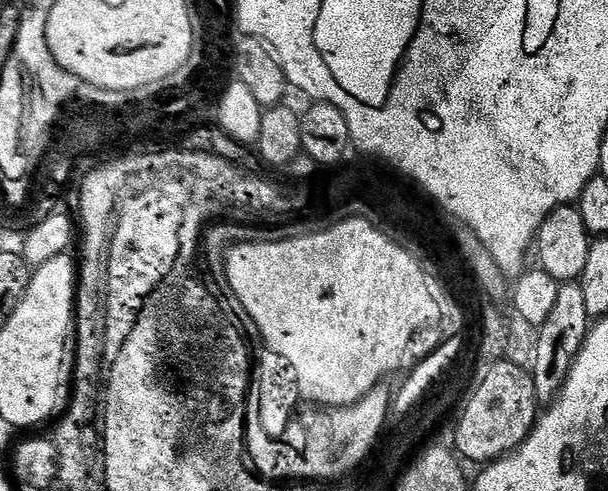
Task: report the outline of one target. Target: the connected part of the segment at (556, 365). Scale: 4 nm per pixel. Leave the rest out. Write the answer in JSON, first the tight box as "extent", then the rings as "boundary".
{"extent":[530,282,590,403],"boundary":[[[566,282],[559,285],[555,305],[542,325],[537,329],[538,338],[534,350],[534,364],[530,373],[534,380],[534,393],[539,403],[551,403],[561,392],[570,372],[574,357],[578,356],[590,329],[590,317],[584,305],[584,292],[579,283]]]}

